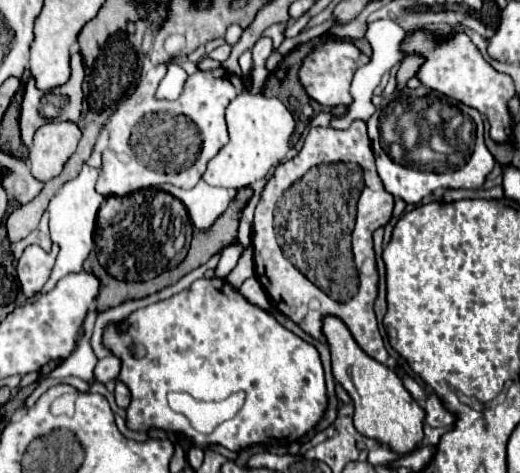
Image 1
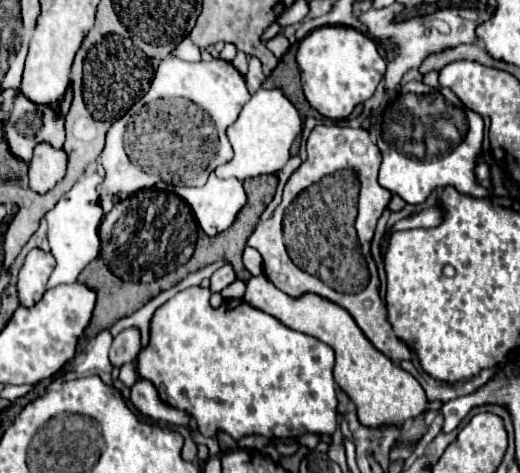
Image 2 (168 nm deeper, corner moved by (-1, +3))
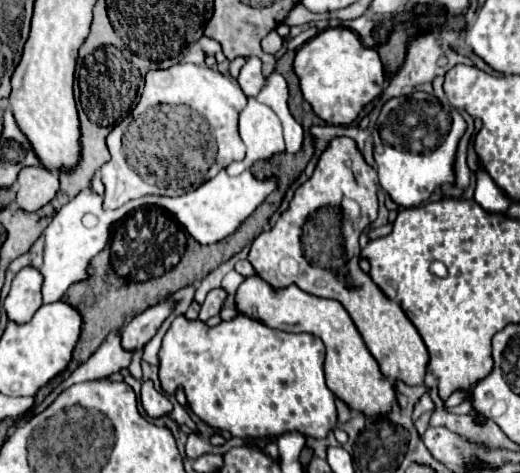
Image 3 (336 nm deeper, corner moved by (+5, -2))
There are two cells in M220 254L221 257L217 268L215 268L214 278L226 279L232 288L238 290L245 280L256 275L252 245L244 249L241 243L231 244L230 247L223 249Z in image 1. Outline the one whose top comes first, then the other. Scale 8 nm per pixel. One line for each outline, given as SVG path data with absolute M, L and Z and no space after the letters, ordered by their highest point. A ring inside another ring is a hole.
M241 243L231 244L230 247L223 249L220 252L219 264L215 268L214 278L227 279L228 274L235 268L243 251L244 248L242 248Z
M249 245L247 249L242 252L235 268L227 276L227 282L238 290L243 285L245 280L256 275L255 263L254 263L254 252L252 251L252 245Z

